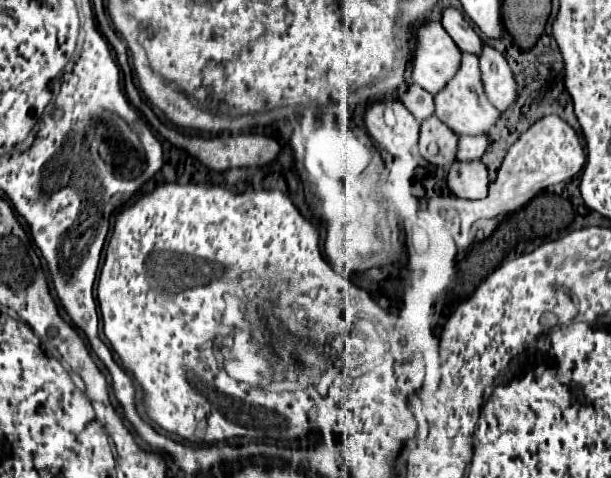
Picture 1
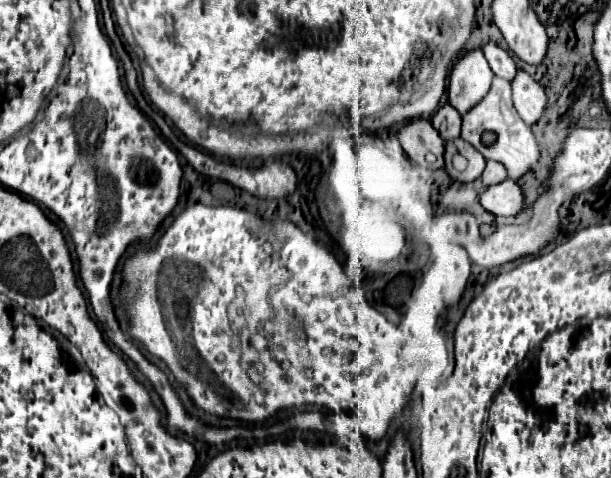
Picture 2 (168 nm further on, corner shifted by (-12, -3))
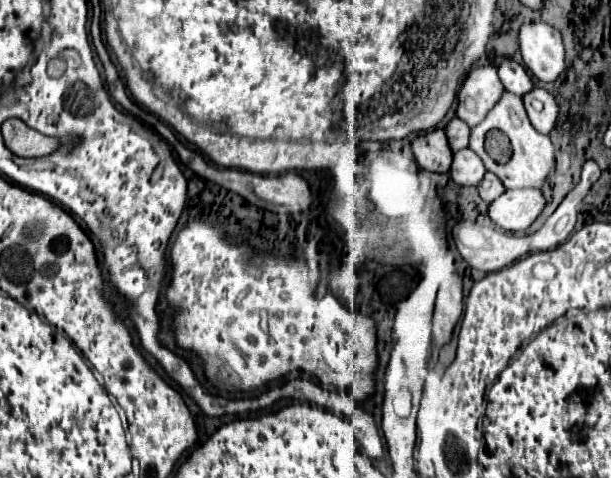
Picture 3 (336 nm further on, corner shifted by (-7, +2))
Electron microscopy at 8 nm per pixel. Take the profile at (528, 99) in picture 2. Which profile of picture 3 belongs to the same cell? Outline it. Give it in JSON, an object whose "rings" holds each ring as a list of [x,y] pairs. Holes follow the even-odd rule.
{"rings":[[[533,89],[531,93],[527,93],[523,97],[529,121],[533,123],[533,127],[543,133],[549,135],[557,123],[557,115],[559,115],[559,105],[555,101],[555,97],[545,91],[545,89]]]}

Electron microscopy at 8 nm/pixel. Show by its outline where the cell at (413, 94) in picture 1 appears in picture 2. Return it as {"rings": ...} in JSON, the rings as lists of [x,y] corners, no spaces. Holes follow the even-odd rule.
{"rings":[[[450,104],[440,106],[440,108],[432,114],[430,122],[432,122],[432,126],[440,132],[440,136],[442,136],[444,140],[450,140],[450,138],[460,136],[460,122],[462,122],[462,118],[460,118],[460,114],[456,112],[456,108],[452,108]]]}

